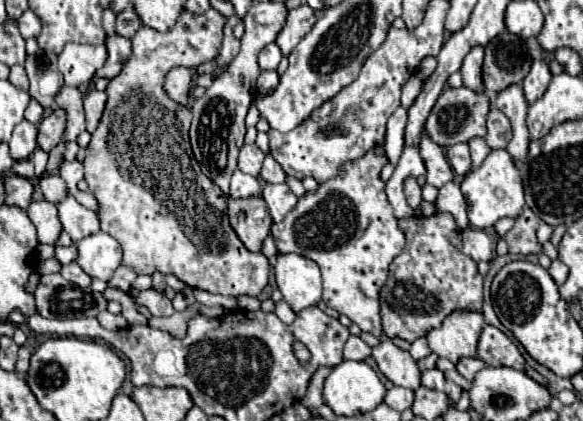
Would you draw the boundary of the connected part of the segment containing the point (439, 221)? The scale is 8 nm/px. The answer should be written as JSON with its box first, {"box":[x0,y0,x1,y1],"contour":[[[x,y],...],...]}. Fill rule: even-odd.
{"box":[381,213,483,341],"contour":[[[435,213],[431,217],[409,217],[399,219],[399,227],[403,229],[407,243],[399,257],[389,267],[389,279],[381,289],[381,315],[383,315],[383,333],[387,337],[403,337],[407,341],[415,341],[417,337],[425,337],[431,329],[439,327],[441,321],[453,309],[471,309],[481,311],[483,307],[483,275],[477,269],[473,259],[463,255],[461,243],[461,229],[457,227],[455,219],[449,213]]]}

